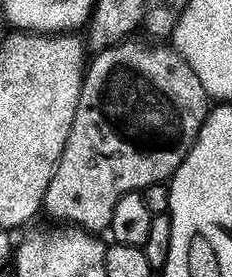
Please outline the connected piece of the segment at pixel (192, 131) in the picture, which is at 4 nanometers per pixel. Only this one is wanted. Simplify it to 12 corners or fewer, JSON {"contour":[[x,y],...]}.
{"contour":[[169,44],[98,51],[44,213],[108,231],[173,177],[209,94]]}

